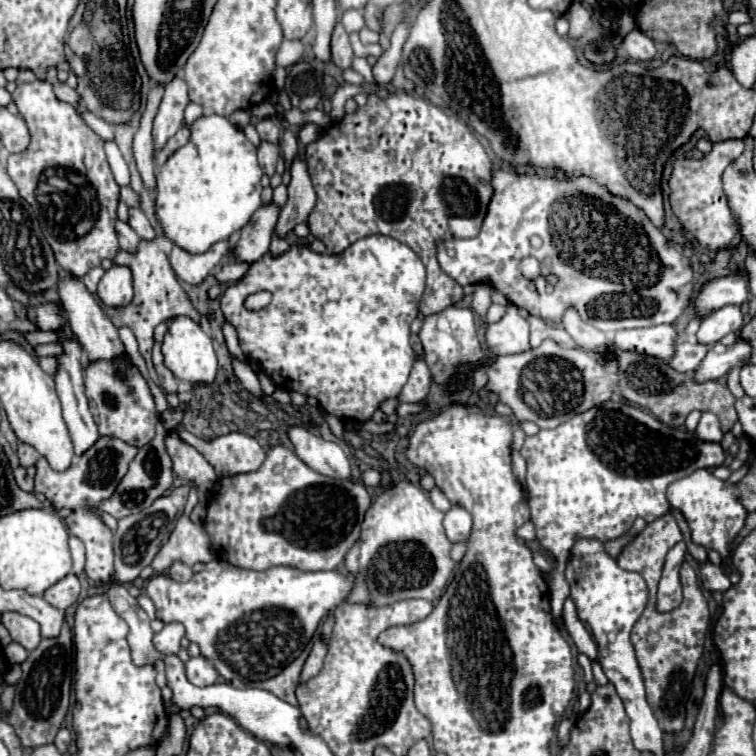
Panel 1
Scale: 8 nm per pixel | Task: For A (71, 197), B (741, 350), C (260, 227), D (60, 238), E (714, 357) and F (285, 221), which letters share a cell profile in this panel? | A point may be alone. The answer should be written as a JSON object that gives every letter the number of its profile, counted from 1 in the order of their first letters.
{"A":1,"B":2,"C":3,"D":1,"E":2,"F":4}

